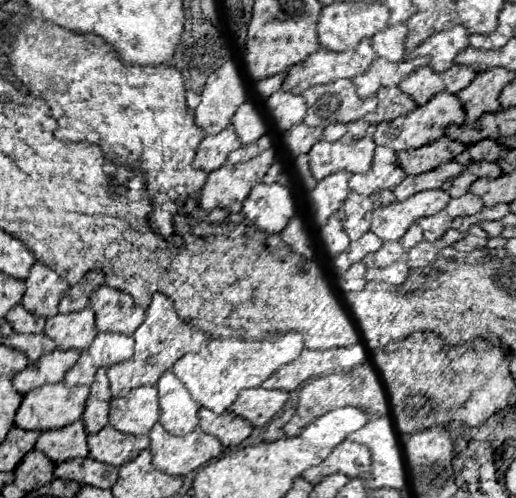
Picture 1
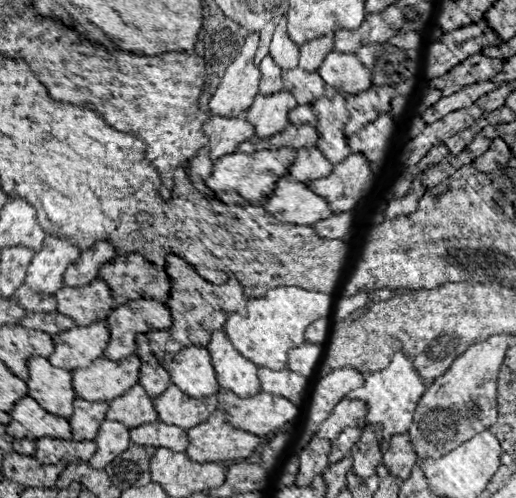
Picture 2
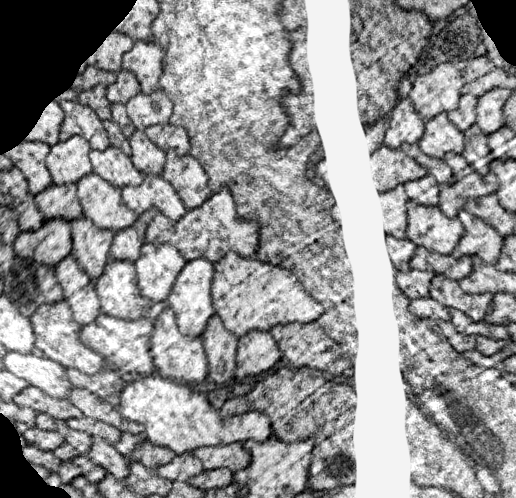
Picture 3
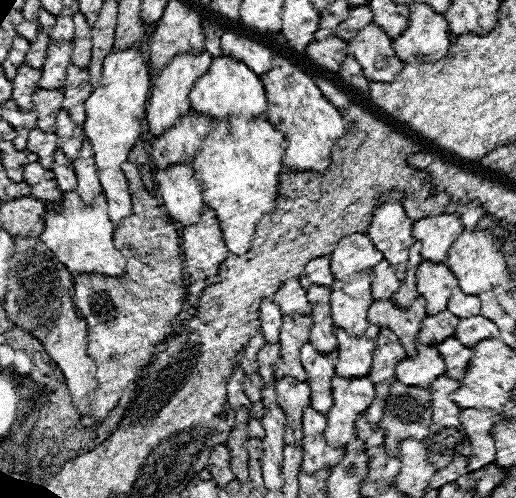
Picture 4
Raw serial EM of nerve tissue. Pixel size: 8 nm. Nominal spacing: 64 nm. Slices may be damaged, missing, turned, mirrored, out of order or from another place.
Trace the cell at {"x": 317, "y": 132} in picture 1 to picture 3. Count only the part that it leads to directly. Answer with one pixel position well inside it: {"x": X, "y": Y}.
{"x": 504, "y": 223}

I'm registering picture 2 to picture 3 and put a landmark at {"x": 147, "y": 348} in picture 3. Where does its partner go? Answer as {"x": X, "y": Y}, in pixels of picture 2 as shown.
{"x": 239, "y": 426}

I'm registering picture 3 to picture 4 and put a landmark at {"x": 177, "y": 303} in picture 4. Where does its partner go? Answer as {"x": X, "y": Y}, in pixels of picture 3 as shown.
{"x": 347, "y": 389}

